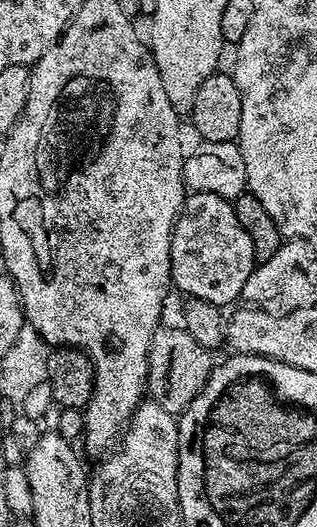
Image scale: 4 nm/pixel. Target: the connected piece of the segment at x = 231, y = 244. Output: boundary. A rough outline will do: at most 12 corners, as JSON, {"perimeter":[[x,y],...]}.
{"perimeter":[[192,191],[171,235],[171,283],[234,305],[256,266],[235,205]]}

